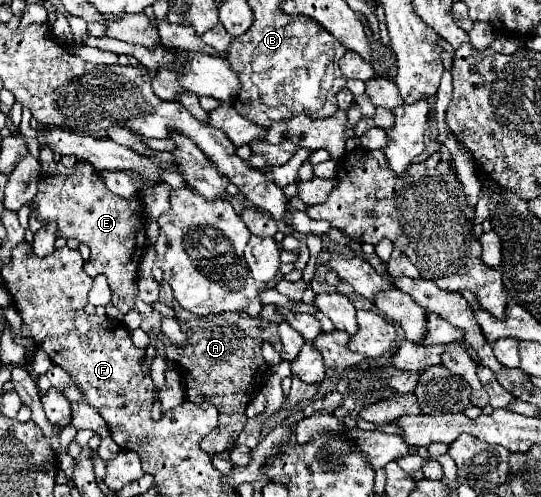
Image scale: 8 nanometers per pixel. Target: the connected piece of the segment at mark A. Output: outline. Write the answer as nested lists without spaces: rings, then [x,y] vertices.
[[[160,282],[160,302],[164,302],[166,306],[174,308],[176,317],[179,320],[188,321],[190,328],[194,330],[188,336],[186,346],[180,350],[176,346],[170,344],[170,348],[166,348],[168,358],[172,358],[172,362],[178,364],[182,380],[184,380],[184,388],[186,388],[186,400],[190,402],[210,402],[218,408],[218,428],[214,432],[210,432],[208,436],[202,438],[200,448],[208,454],[222,454],[222,452],[230,452],[236,446],[238,434],[244,428],[246,422],[246,406],[250,402],[250,398],[254,396],[254,392],[258,390],[258,378],[266,376],[266,362],[262,358],[260,346],[262,342],[278,342],[278,324],[272,324],[268,320],[264,320],[262,316],[254,316],[254,318],[246,318],[246,314],[208,314],[206,318],[198,318],[194,314],[184,310],[178,305],[170,284],[168,282]]]

